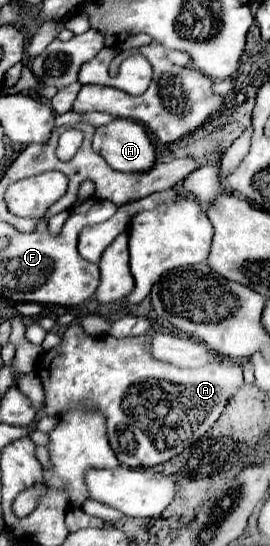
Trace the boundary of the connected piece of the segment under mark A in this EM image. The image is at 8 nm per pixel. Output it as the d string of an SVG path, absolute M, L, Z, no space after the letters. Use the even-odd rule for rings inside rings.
M71 324L61 344L45 352L35 366L45 388L45 404L37 418L61 416L73 408L103 410L109 444L119 462L129 468L163 464L193 446L243 386L243 370L235 362L191 370L155 360L149 354L153 334L155 330L127 338L89 336L79 324Z

